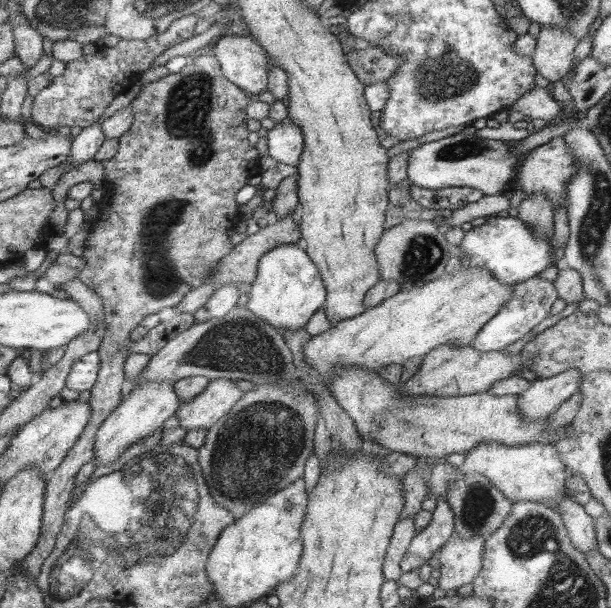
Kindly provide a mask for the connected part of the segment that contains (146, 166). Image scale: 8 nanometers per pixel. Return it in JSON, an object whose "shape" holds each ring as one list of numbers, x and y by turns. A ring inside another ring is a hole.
{"shape":[[213,53,194,56,194,64,187,65,178,75,169,74,142,87,129,105,134,121,130,129,117,138,117,154,108,161,102,161,105,167,104,198,84,242,81,257,84,266,78,268,77,279,100,297,107,331,99,348,100,373,87,401,92,417,64,461,46,481,40,541,32,553,21,561,24,568,21,575,33,583,37,583,46,558,53,552,65,514,68,513,67,504,75,487,75,475,82,465,94,459,96,433,104,425,105,419,121,405,124,390,128,386,124,365,130,355,130,331,146,315,158,313,163,308,171,310,183,302,190,291,206,284,214,271,218,271,221,260,232,250,228,231,232,225,240,226,236,213,236,205,239,205,236,203,236,191,248,183,248,177,256,171,260,157,256,146,252,147,246,139,248,115,245,109,254,98,254,95,222,75,221,64]]}

